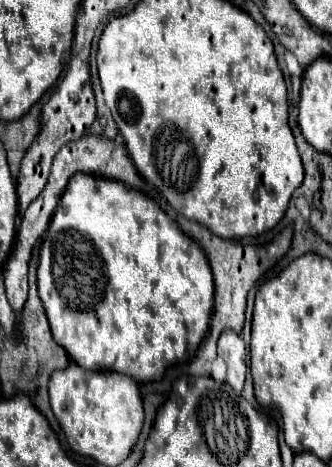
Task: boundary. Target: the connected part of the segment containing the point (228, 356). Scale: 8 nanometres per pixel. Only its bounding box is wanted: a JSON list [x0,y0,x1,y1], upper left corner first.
[217,330,247,392]

